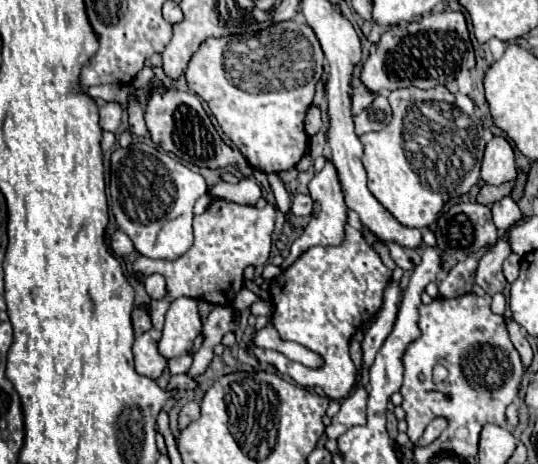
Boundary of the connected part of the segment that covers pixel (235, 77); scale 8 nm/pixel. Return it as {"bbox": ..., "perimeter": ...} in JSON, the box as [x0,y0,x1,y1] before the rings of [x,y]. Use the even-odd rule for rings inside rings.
{"bbox":[185,20,325,174],"perimeter":[[[287,20],[253,34],[221,36],[221,38],[205,40],[199,46],[199,50],[193,54],[185,70],[185,80],[187,86],[207,102],[221,130],[231,140],[231,144],[247,158],[249,166],[265,174],[271,174],[271,172],[295,168],[297,162],[307,152],[309,136],[303,128],[303,118],[313,102],[315,86],[323,76],[323,60],[325,58],[319,40],[311,30],[311,26]]]}

